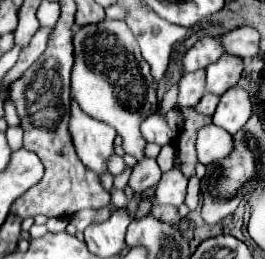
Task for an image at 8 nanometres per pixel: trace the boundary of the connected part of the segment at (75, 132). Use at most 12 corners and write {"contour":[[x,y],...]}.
{"contour":[[74,99],[68,131],[80,161],[102,175],[116,131]]}

